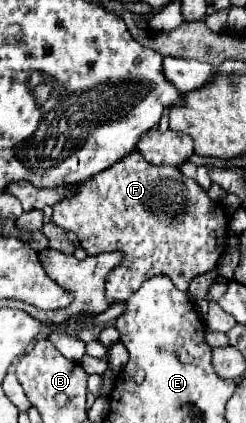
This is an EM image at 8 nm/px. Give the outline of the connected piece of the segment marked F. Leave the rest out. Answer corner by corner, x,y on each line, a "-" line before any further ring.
132,151
128,157
124,157
124,161
112,165
112,169
106,169
104,173
98,173
86,183
80,183
78,191
72,197
58,201
52,209
54,209
52,221
58,227
76,233
80,245
88,251
88,255
98,255
104,251
126,253
126,259
108,275
106,281
106,293
110,303
126,301
136,289
140,289
144,281
156,275
170,277
176,289
186,293
188,291
186,283
196,275
212,271
228,245
226,209
220,203
208,199
206,191
194,179
184,177
180,169
172,165
152,167
148,165
148,161
144,161
144,157
140,157
140,151

